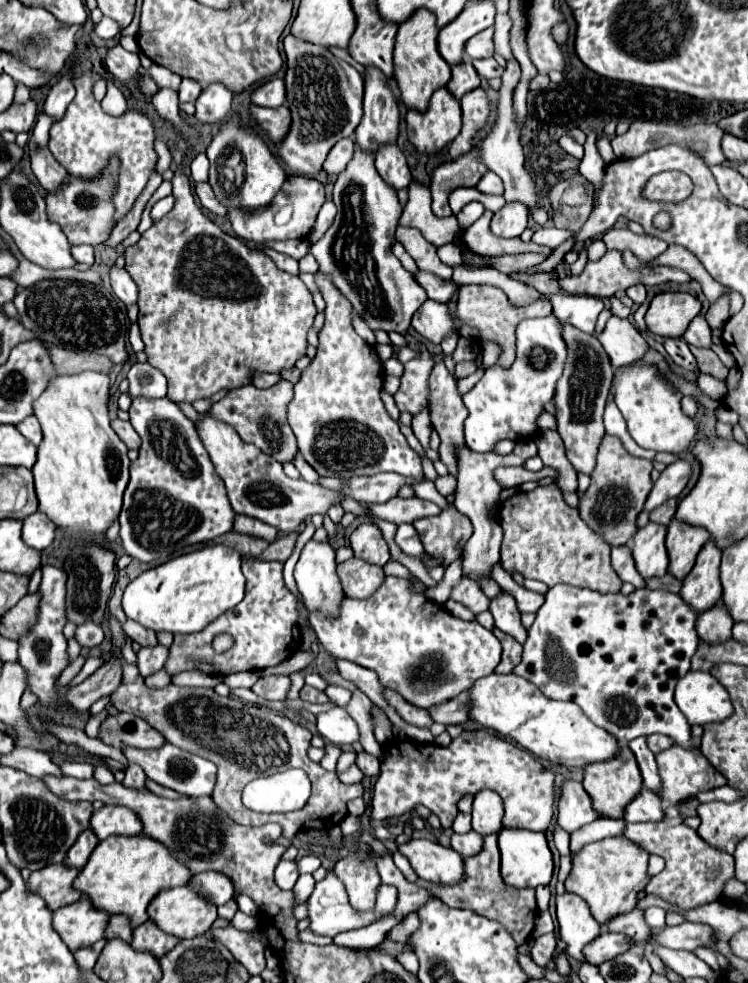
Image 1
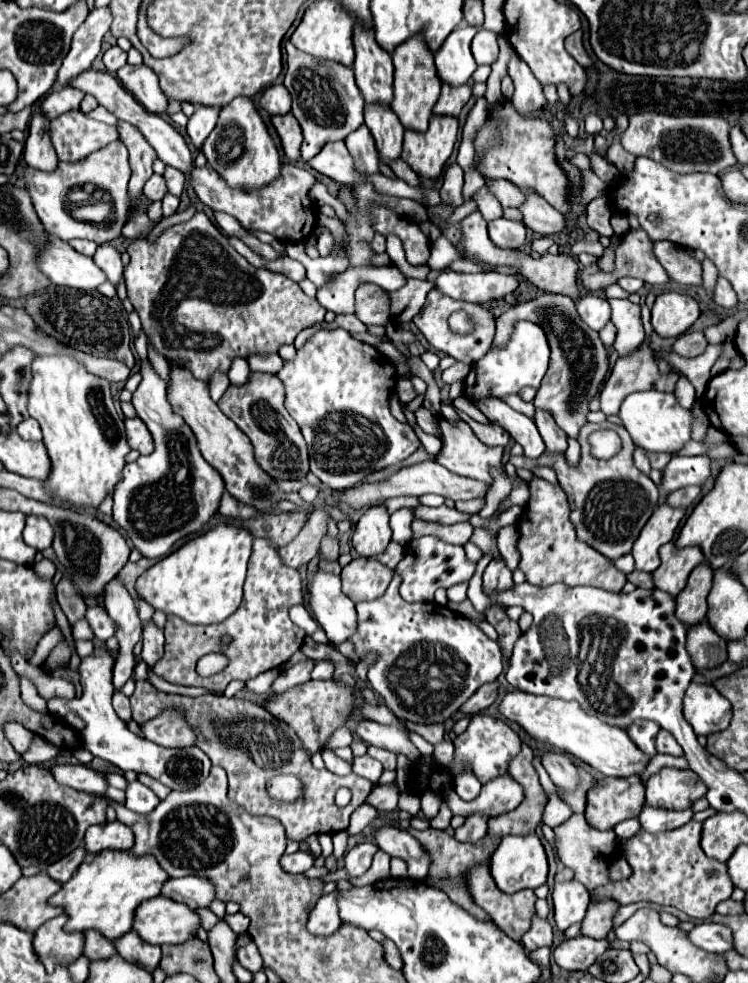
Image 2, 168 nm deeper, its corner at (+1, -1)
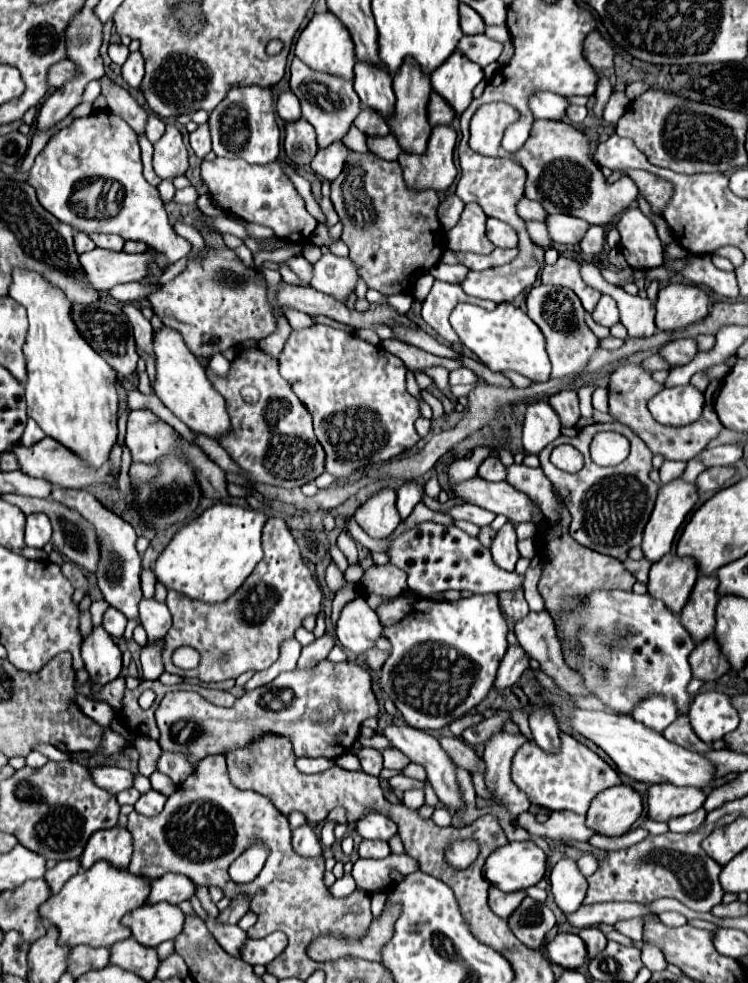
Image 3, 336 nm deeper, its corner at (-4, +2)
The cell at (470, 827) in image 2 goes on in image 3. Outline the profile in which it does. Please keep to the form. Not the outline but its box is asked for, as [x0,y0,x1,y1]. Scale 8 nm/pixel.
[484,732,530,816]

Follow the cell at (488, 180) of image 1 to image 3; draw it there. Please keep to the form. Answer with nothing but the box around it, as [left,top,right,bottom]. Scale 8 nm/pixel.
[518,198,548,222]

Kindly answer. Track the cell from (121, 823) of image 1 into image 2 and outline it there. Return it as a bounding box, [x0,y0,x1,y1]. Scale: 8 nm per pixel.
[85,821,133,853]

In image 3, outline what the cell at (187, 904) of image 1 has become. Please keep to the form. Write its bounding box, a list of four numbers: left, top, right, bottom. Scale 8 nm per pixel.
[122,902,184,948]

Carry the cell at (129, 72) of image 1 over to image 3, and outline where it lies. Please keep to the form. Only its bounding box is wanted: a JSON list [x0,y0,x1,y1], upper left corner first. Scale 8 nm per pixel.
[108,44,130,66]

